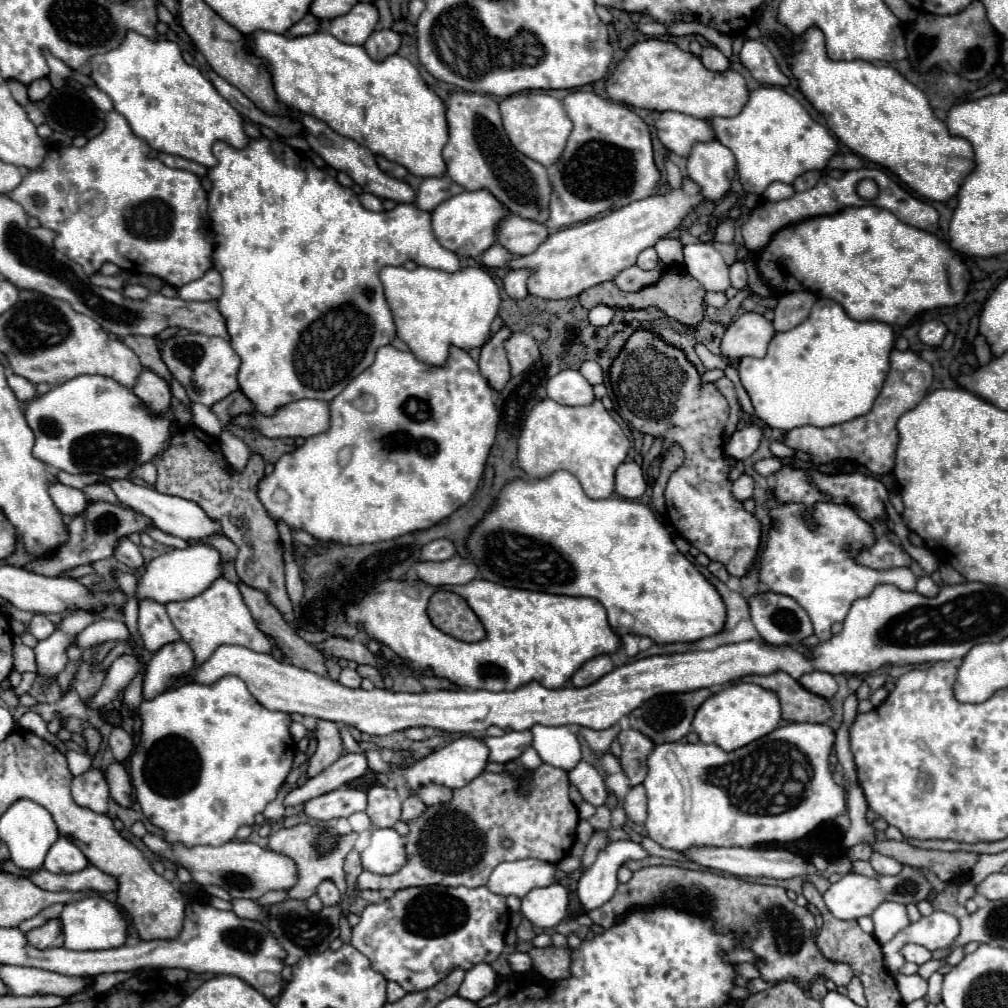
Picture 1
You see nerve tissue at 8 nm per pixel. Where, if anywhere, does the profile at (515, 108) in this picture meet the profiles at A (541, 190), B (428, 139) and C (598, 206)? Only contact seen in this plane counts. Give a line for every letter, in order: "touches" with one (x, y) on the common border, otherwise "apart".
A: touches (512, 143)
B: apart
C: touches (568, 134)

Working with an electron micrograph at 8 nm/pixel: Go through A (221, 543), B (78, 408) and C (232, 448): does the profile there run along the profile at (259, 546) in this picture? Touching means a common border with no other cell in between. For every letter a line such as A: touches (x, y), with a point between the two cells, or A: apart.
A: touches (234, 543)
B: touches (164, 450)
C: touches (226, 458)

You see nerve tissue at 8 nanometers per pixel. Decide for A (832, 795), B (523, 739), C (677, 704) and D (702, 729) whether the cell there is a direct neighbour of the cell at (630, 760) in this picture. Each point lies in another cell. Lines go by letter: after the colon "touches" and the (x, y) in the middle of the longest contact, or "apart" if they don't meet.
A: touches (647, 766)
B: apart
C: touches (642, 734)
D: apart

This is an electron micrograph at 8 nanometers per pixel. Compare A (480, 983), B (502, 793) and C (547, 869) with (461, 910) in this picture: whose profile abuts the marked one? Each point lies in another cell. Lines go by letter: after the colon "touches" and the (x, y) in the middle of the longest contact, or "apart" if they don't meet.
A: touches (478, 963)
B: touches (441, 885)
C: touches (494, 892)

